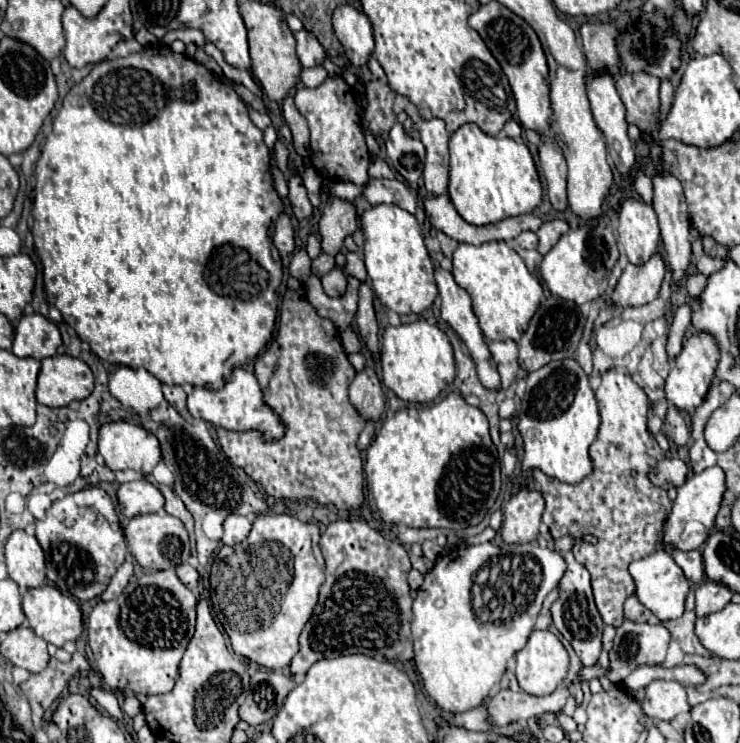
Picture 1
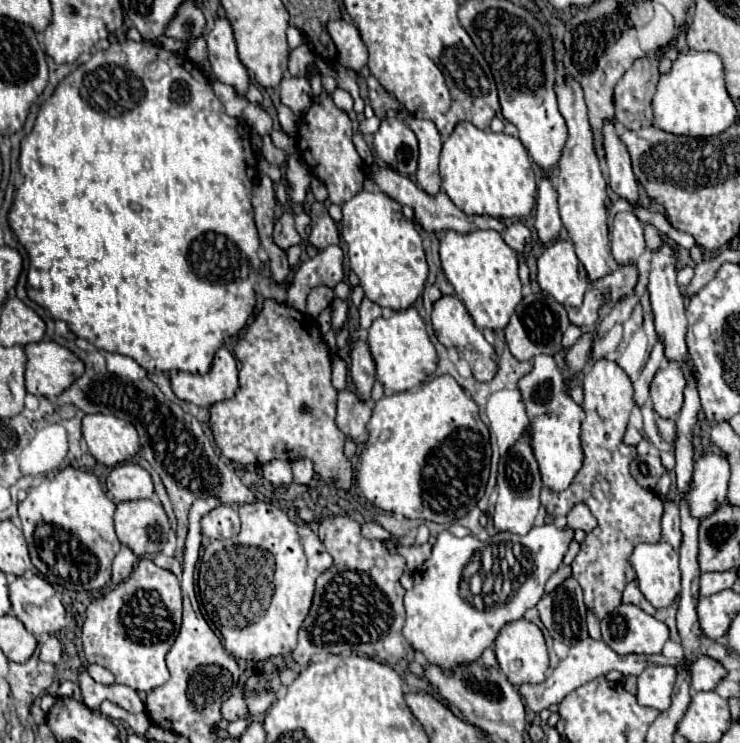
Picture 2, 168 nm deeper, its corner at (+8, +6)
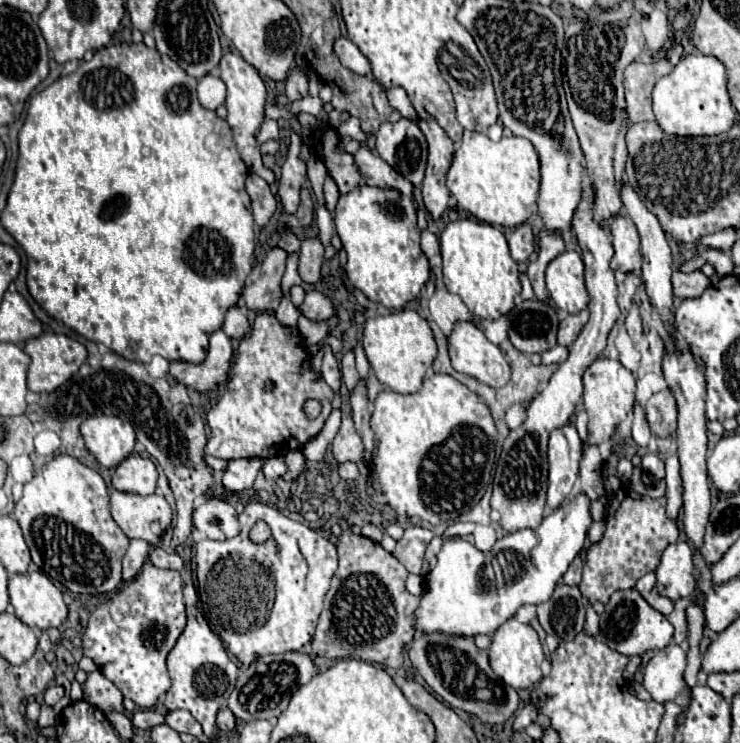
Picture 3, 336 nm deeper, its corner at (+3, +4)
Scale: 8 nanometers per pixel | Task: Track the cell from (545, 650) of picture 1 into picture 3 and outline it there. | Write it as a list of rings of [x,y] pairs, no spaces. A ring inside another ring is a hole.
[[[517,619],[505,621],[491,637],[489,663],[493,671],[515,689],[529,689],[543,679],[543,673],[541,673],[543,659],[545,659],[545,653],[543,653],[543,645],[539,641],[537,631],[531,625],[519,623]]]

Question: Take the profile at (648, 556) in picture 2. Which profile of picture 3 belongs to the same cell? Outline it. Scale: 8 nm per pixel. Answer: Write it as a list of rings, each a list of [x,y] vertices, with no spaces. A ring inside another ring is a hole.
[[[685,541],[673,543],[663,551],[661,561],[655,569],[657,575],[655,587],[661,597],[677,601],[695,591],[695,579],[691,577],[693,571],[691,555],[693,551]]]

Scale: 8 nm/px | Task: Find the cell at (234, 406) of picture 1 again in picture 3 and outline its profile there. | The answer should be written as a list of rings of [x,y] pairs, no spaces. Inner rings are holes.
[[[217,331],[209,339],[207,359],[201,365],[173,361],[169,375],[175,377],[175,381],[185,387],[191,387],[199,393],[209,393],[213,387],[227,381],[227,375],[231,371],[231,359],[233,359],[231,339],[223,331]]]

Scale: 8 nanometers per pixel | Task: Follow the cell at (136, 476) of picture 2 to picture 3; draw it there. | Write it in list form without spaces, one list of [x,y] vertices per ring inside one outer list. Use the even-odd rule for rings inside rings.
[[[129,455],[113,473],[113,487],[123,493],[151,495],[157,487],[157,469],[151,459]]]

